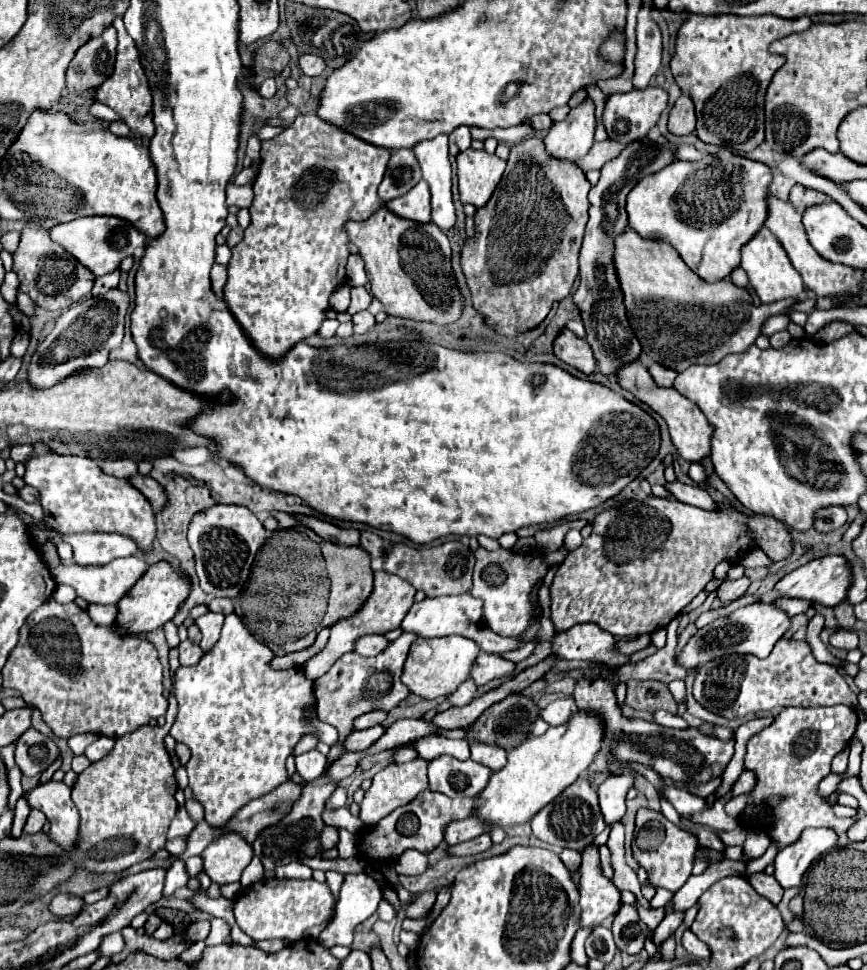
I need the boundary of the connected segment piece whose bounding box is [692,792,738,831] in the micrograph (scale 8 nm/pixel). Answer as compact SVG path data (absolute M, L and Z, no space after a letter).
M729 792L721 799L716 799L716 803L712 805L712 811L708 813L696 813L692 821L696 823L702 823L702 825L708 825L712 827L714 831L730 831L730 829L736 829L738 827L738 819L730 817L724 813L724 805L732 798Z

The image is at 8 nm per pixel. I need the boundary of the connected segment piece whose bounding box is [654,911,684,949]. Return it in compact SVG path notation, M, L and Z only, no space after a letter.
M672 911L672 913L668 913L668 915L662 919L662 923L660 923L660 925L656 927L656 931L654 931L654 939L656 939L658 949L662 947L662 943L664 943L668 937L674 935L674 931L678 929L678 925L682 923L682 917L684 917L684 913Z

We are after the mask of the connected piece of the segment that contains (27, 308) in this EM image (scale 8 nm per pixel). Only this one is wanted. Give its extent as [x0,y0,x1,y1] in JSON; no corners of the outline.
[17,289,36,319]

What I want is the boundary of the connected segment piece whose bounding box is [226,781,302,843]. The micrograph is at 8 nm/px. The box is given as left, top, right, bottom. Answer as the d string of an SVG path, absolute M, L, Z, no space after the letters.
M286 781L284 785L280 785L272 793L264 795L262 799L250 801L226 825L226 831L240 833L242 837L246 837L252 843L262 829L266 829L270 825L276 825L284 815L290 813L292 805L298 801L300 793L302 793L302 785L300 783Z

